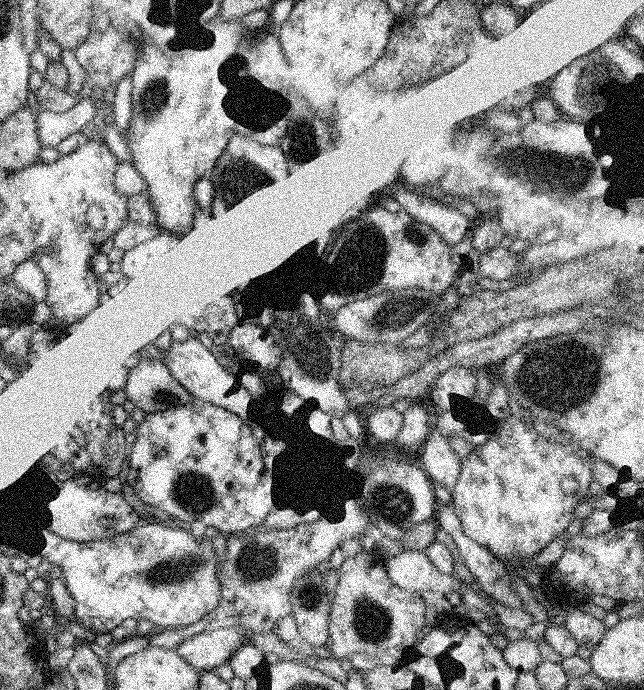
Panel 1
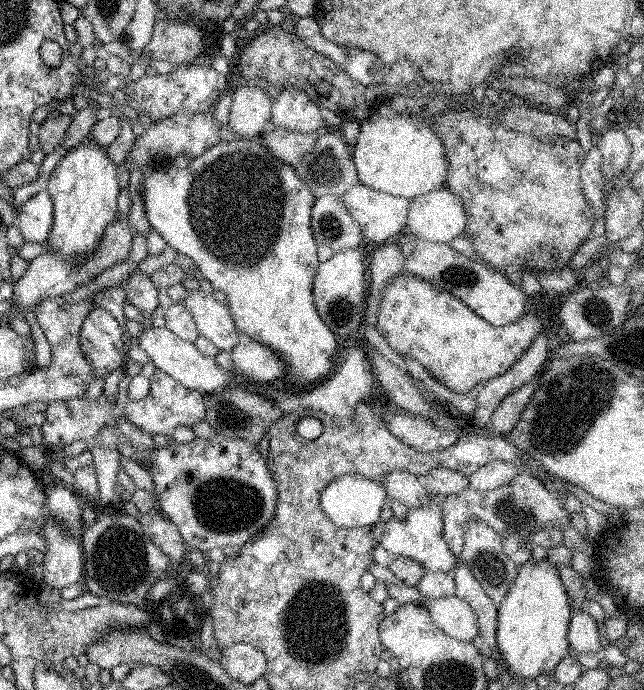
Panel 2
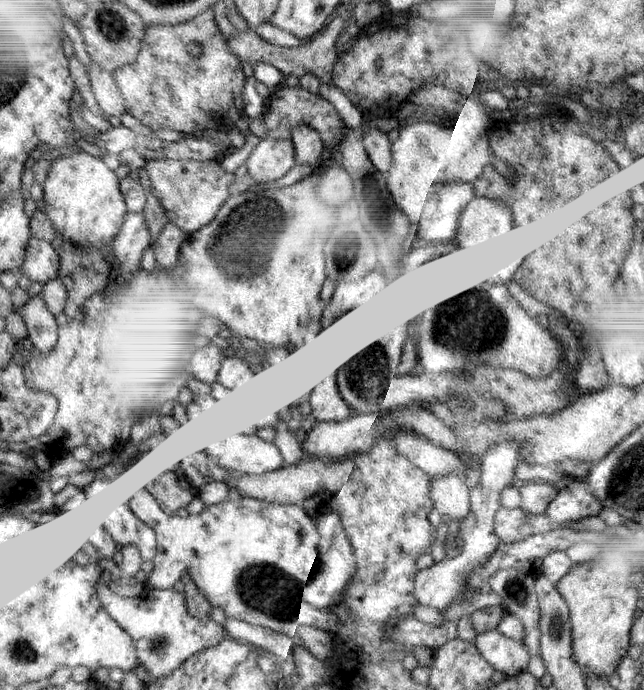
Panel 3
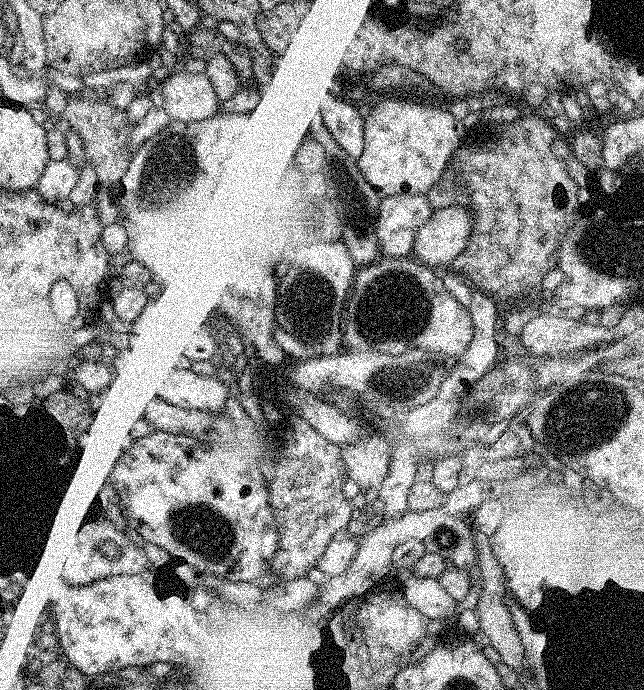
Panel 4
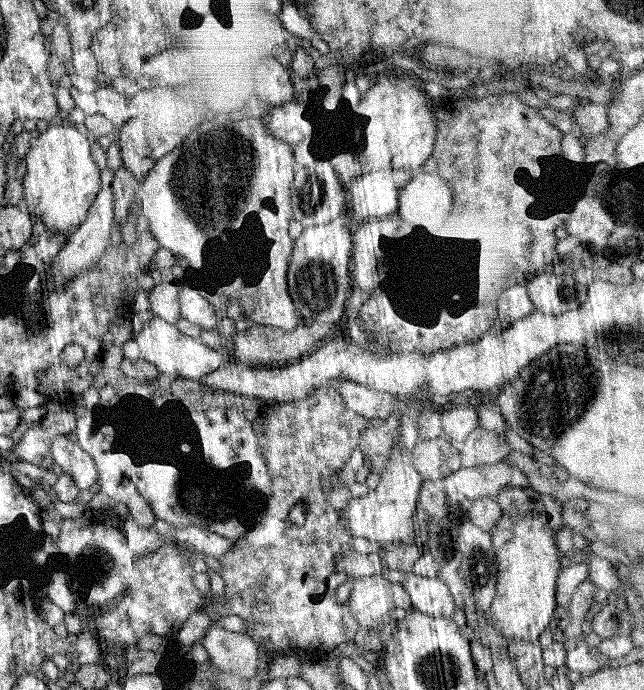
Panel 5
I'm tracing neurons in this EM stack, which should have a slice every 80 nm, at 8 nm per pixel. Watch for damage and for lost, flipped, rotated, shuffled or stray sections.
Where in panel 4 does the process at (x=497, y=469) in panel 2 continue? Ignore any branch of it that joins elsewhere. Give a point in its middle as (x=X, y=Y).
(x=510, y=438)

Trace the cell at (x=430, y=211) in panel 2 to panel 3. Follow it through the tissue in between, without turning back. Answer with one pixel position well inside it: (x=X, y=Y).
(x=485, y=225)

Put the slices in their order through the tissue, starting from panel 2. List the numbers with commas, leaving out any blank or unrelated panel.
2, 5, 3, 4, 1

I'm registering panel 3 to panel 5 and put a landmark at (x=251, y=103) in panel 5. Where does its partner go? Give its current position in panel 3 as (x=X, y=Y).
(x=287, y=178)

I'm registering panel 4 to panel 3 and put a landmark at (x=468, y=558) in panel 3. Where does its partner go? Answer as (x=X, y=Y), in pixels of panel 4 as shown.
(x=379, y=532)

